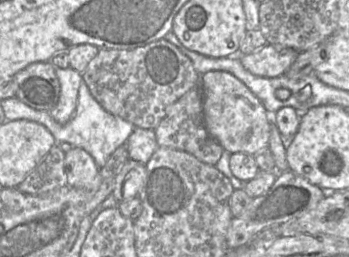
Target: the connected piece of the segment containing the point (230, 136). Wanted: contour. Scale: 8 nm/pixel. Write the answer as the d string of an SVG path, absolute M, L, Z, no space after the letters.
M209 71L201 75L199 87L207 132L225 151L255 155L269 146L271 114L242 81L226 71Z

